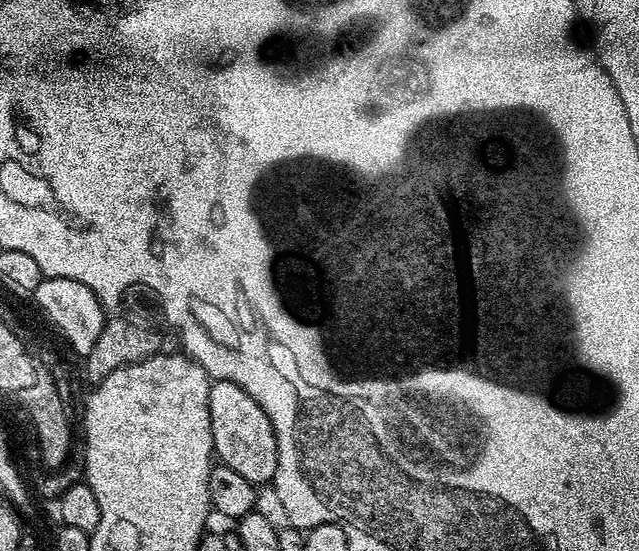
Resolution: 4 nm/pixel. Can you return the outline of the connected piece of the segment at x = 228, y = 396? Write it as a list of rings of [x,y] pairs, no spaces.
[[[214,380],[210,385],[210,429],[214,439],[214,454],[236,474],[248,478],[256,486],[269,485],[276,474],[278,447],[274,427],[264,410],[240,386],[227,380]]]

